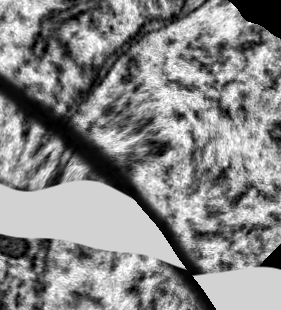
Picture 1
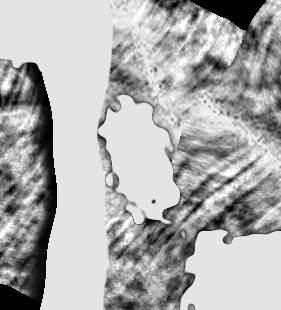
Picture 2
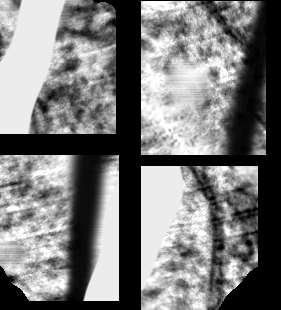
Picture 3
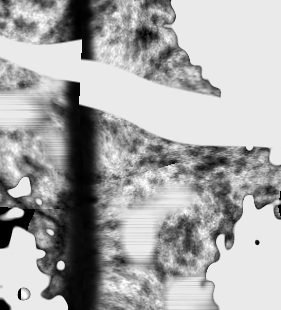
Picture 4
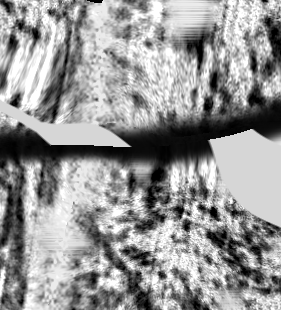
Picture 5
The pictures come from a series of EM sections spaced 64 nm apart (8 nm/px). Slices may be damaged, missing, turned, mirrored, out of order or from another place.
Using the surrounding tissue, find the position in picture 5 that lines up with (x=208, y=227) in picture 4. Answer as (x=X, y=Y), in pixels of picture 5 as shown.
(x=223, y=199)

